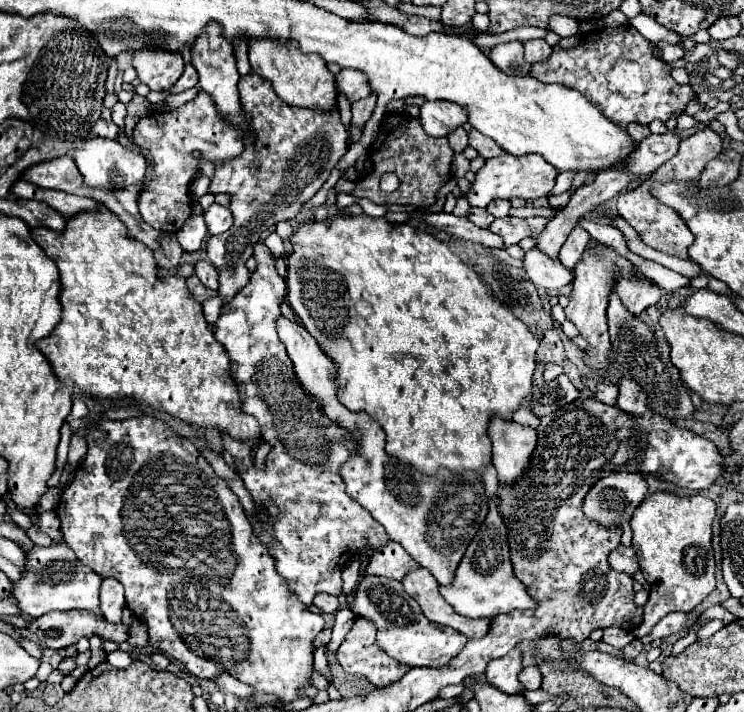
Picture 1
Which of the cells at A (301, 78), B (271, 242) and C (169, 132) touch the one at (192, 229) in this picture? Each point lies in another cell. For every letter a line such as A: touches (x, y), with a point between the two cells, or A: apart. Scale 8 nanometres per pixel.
A: apart
B: apart
C: touches (184, 223)

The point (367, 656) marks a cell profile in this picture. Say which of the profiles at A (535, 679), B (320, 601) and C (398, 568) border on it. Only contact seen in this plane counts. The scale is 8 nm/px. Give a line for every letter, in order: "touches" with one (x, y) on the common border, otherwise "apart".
A: apart
B: apart
C: apart

